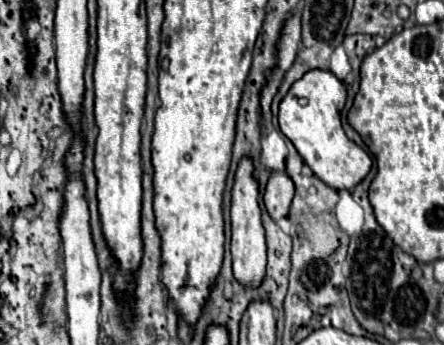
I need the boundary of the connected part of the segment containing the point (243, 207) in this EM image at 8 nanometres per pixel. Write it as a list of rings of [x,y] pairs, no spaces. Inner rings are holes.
[[[242,157],[238,163],[238,171],[232,187],[232,261],[234,261],[234,277],[242,285],[260,285],[266,269],[266,239],[262,225],[262,209],[258,203],[260,187],[254,177],[254,163],[250,157]]]

